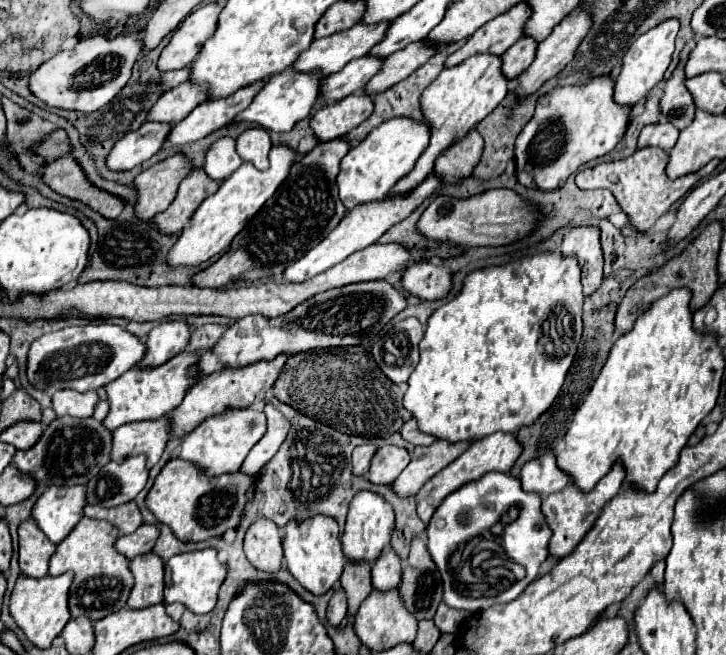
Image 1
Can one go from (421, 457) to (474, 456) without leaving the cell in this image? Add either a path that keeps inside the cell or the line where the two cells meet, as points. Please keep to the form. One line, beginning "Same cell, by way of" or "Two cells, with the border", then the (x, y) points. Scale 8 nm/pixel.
Two cells, with the border (415, 495), (426, 482), (429, 482), (438, 472), (441, 472), (448, 464), (454, 462), (456, 458), (459, 458), (469, 448), (470, 442)

